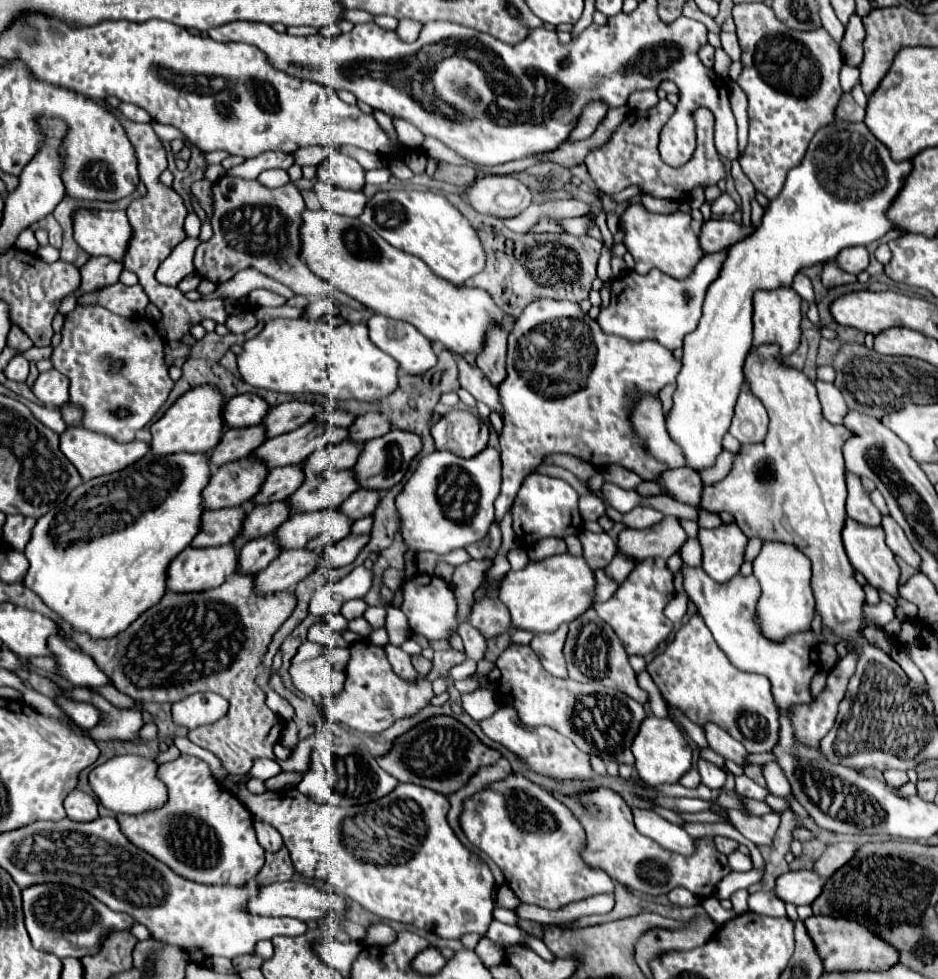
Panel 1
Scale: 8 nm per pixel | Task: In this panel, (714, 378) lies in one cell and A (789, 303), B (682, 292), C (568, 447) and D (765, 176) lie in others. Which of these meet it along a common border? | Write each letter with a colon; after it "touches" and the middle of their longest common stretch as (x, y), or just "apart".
A: touches (753, 308)
B: touches (704, 299)
C: touches (679, 370)
D: touches (802, 157)

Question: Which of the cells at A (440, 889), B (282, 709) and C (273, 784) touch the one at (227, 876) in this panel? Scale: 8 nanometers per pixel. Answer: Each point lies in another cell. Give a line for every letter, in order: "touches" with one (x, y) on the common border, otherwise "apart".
A: touches (245, 805)
B: apart
C: apart

